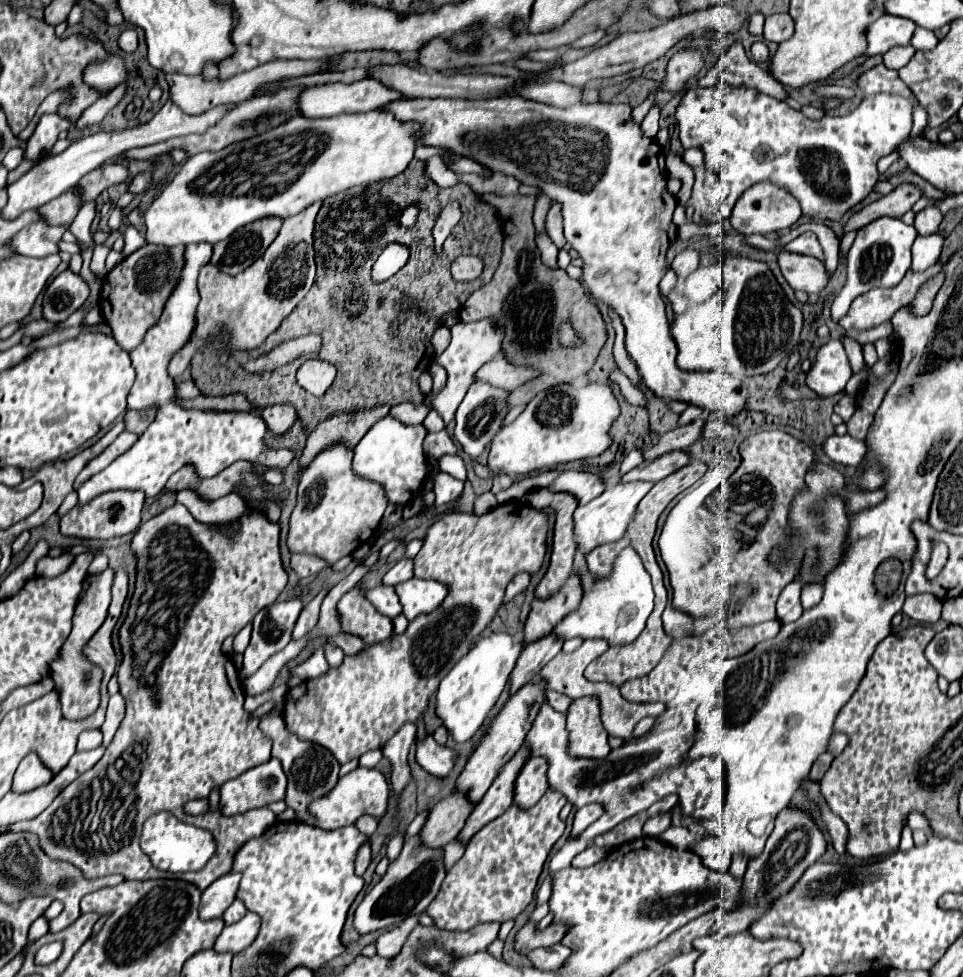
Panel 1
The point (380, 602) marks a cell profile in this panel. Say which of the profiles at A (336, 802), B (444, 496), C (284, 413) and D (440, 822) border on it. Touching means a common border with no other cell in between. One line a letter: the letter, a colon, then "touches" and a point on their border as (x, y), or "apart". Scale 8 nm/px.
A: apart
B: apart
C: apart
D: apart

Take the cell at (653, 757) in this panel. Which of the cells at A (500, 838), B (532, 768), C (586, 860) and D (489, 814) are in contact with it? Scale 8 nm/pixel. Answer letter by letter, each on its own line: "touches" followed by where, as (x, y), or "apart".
A: touches (560, 793)
B: touches (547, 769)
C: touches (579, 853)
D: touches (529, 749)

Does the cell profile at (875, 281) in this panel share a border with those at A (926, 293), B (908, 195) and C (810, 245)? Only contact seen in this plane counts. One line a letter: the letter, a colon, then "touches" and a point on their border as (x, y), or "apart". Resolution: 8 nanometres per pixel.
A: apart
B: touches (877, 219)
C: apart

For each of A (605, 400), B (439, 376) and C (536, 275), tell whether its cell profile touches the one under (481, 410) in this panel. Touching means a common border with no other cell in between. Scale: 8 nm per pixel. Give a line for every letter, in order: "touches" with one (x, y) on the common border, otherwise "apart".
A: touches (499, 473)
B: apart
C: touches (507, 400)

